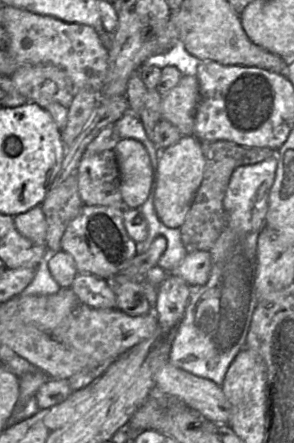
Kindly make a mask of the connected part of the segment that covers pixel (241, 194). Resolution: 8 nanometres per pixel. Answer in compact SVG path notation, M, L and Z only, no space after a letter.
M273 156L233 171L223 199L226 225L208 251L211 258L208 281L203 286L192 288L190 301L171 341L169 360L173 365L219 386L222 386L236 355L246 347L257 305L257 241L265 226L276 169L277 158Z

